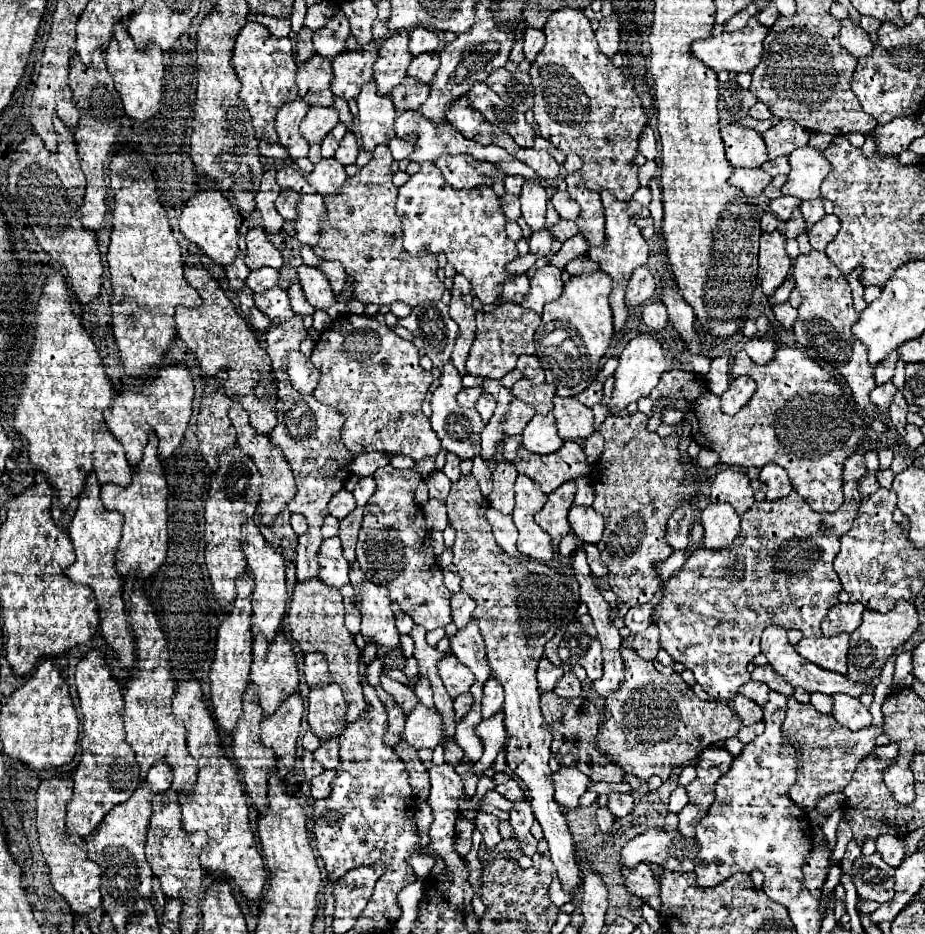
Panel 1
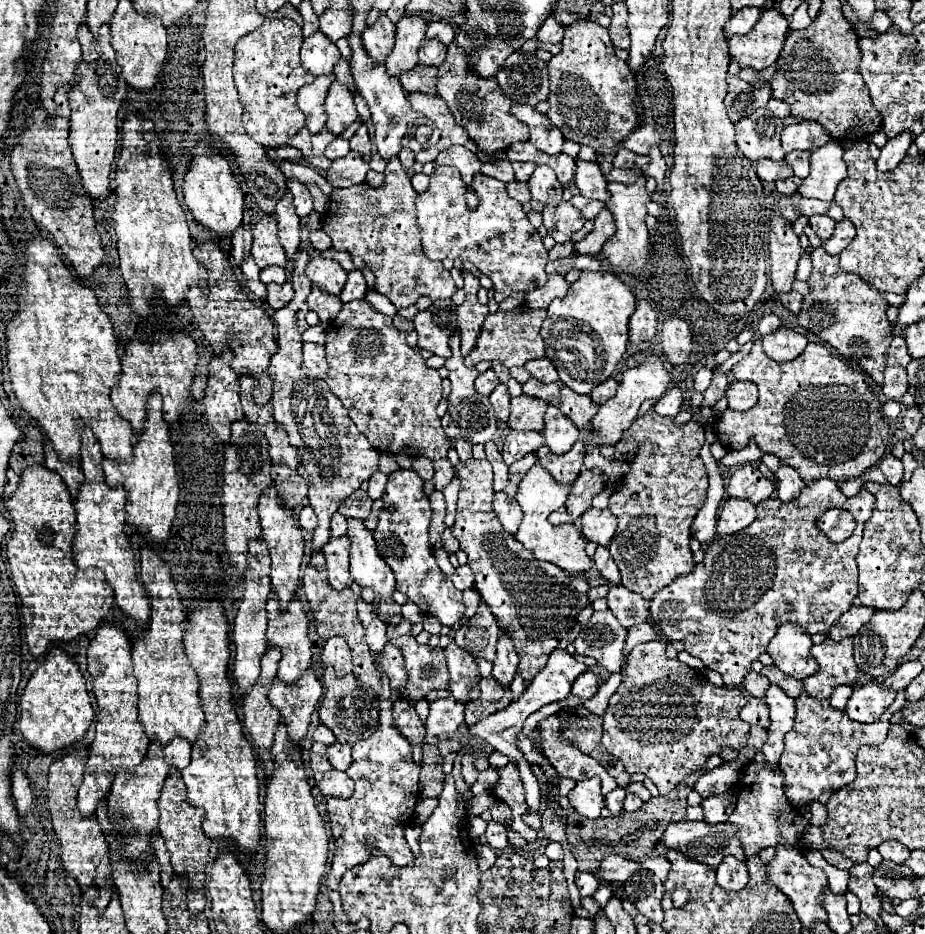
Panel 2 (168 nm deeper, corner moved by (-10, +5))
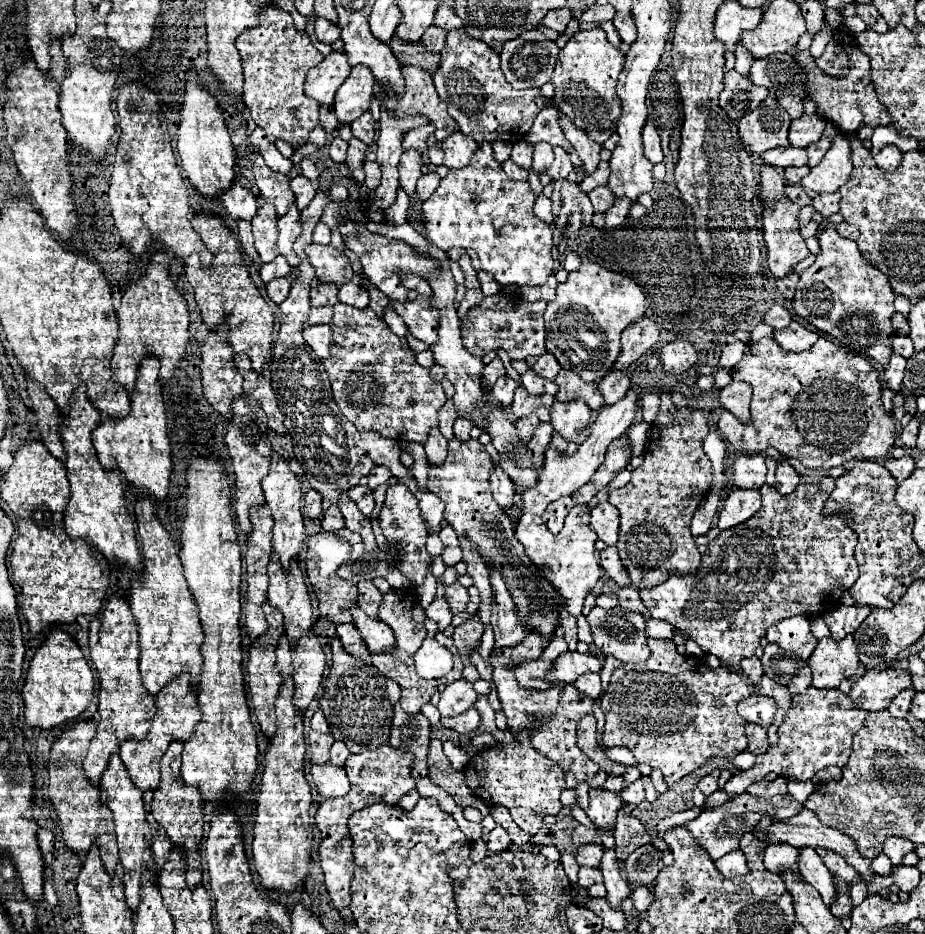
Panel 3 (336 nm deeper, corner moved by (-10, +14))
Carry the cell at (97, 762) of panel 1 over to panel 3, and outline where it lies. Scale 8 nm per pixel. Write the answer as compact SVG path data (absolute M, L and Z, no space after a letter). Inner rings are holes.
M110 596L104 604L102 612L90 620L90 658L98 670L100 688L98 688L98 730L90 742L88 756L84 758L84 772L96 784L108 766L110 756L120 748L120 744L136 736L138 740L144 738L150 730L152 718L156 714L154 698L144 688L138 670L140 658L140 642L136 632L136 618L132 616L130 604L122 596Z

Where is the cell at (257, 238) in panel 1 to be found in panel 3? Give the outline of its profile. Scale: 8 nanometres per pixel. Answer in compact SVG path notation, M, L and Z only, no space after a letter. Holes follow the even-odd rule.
M264 204L258 214L252 218L252 234L256 238L254 246L262 262L270 262L278 256L276 240L278 240L278 214L272 204Z

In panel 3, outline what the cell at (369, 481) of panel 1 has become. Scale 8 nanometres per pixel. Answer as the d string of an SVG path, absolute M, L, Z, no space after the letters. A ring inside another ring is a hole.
M376 466L372 472L370 472L370 476L368 476L368 486L372 488L372 490L376 490L380 484L386 484L388 480L390 480L390 470L386 468L386 466Z

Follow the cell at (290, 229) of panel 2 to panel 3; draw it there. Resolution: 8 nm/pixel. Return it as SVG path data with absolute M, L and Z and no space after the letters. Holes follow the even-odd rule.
M292 204L290 210L288 210L288 214L278 220L278 228L280 228L278 250L280 250L280 254L288 260L290 266L298 268L298 266L300 266L300 258L298 258L296 252L292 250L292 244L296 242L296 238L298 238L300 232L302 232L302 226L300 226L300 210L296 208L296 204Z

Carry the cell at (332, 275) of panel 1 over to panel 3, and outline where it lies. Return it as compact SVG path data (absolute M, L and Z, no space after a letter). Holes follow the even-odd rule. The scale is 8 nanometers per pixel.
M348 282L344 286L340 286L340 292L338 292L338 300L348 304L348 306L354 306L354 308L368 308L368 296L366 296L366 290Z

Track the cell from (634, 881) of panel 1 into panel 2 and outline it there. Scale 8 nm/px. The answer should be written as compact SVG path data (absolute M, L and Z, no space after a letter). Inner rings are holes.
M606 855L600 865L600 879L614 881L614 883L626 883L628 877L632 877L642 867L640 861L630 861L620 855Z

